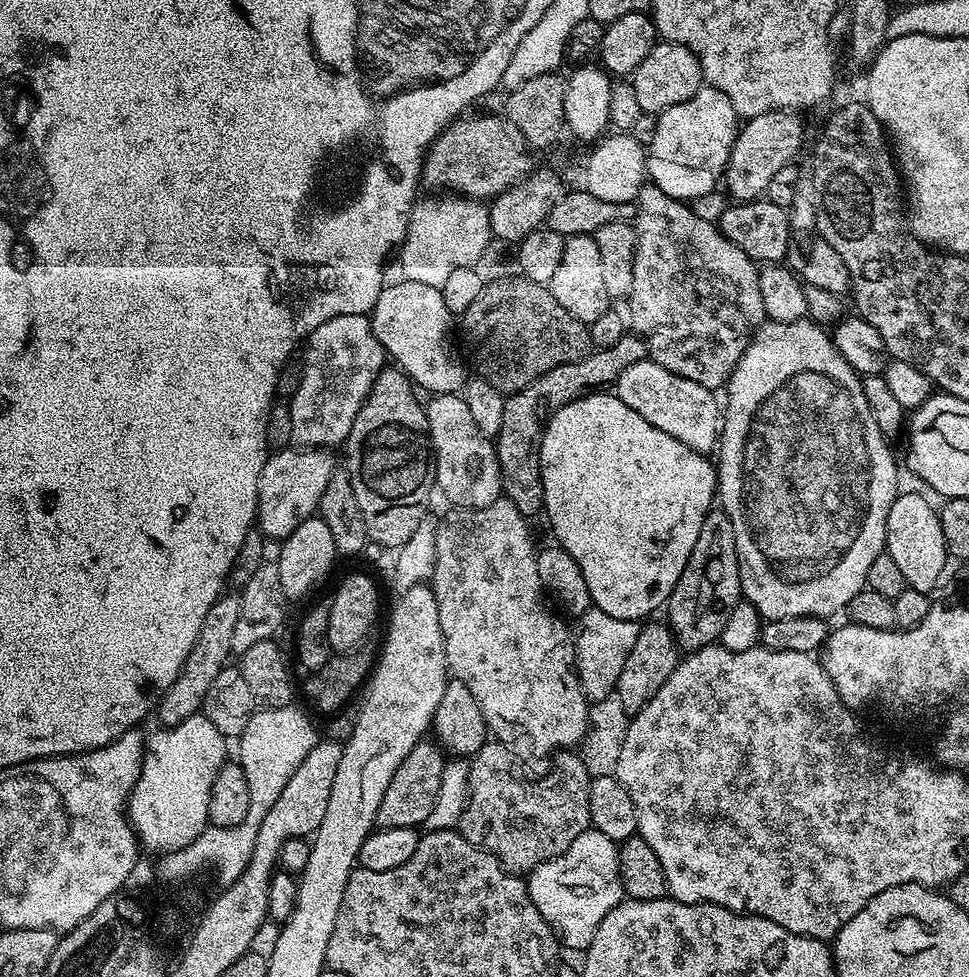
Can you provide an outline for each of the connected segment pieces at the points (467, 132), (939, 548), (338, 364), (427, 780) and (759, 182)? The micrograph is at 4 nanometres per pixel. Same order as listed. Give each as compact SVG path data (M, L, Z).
M465 114L452 121L432 143L424 157L422 184L428 188L446 188L452 194L487 201L533 171L529 149L510 127L507 119Z
M901 491L894 503L890 506L890 514L886 518L886 551L890 558L894 558L899 568L902 569L902 578L910 588L919 592L931 593L932 587L940 580L940 575L944 572L944 567L950 563L947 543L943 538L942 524L940 522L939 511L924 496L919 496L916 492Z
M342 314L322 322L308 335L303 352L304 373L290 399L293 441L301 448L332 450L335 444L337 447L347 440L358 410L362 410L373 382L386 367L386 353L374 334L371 319L358 314Z
M425 738L419 740L406 754L406 762L398 766L386 794L382 794L382 806L378 806L376 828L415 828L419 829L430 818L434 802L438 802L438 786L442 786L442 770L446 763L446 753L439 743Z
M780 109L749 117L737 131L731 156L724 169L725 189L738 202L754 201L767 193L770 180L784 166L793 163L802 146L802 120L799 113Z

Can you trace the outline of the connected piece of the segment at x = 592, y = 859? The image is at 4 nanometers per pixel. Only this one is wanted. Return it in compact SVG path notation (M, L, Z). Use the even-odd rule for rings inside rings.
M591 826L570 842L570 850L542 862L533 872L527 873L526 883L534 906L538 906L538 914L542 914L553 932L562 933L563 944L579 950L590 946L598 922L625 899L617 841L606 838L606 834Z

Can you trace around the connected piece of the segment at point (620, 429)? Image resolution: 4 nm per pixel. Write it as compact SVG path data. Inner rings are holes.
M601 390L601 391L598 391L598 392L591 392L591 394L589 394L589 395L588 395L588 396L583 396L583 397L582 397L582 398L578 398L578 399L577 399L577 400L575 400L575 401L574 401L574 402L570 402L570 403L569 403L569 404L567 404L567 405L566 405L566 406L562 406L562 407L561 407L561 408L559 408L559 409L558 409L558 410L557 410L557 412L556 412L556 413L554 413L554 415L552 415L552 416L549 416L549 418L548 418L548 422L547 422L547 424L545 424L545 425L544 425L544 435L543 435L543 436L541 436L541 437L540 437L540 473L541 473L541 474L542 474L542 490L543 490L543 491L544 491L544 512L545 512L545 513L546 513L546 517L547 517L547 516L548 516L548 524L549 524L549 526L550 526L550 527L552 527L552 532L553 532L553 534L554 534L554 535L556 535L556 538L554 538L554 540L555 540L555 543L556 543L556 544L557 544L557 545L560 545L560 546L561 546L561 547L562 547L562 548L564 548L564 550L565 550L565 552L566 552L566 554L570 554L570 557L572 557L572 558L574 558L574 562L576 562L576 563L577 563L577 564L578 564L578 569L579 569L579 570L580 570L580 571L581 571L581 572L582 572L582 578L584 578L584 579L585 579L585 582L586 582L586 588L587 588L587 590L588 590L588 591L589 591L589 598L590 598L590 600L591 600L591 603L592 603L592 604L593 604L593 605L594 605L594 607L595 607L595 608L597 608L597 609L598 609L598 610L602 610L602 611L603 611L603 612L605 612L605 613L606 613L606 614L610 614L610 618L622 618L622 619L623 619L623 620L635 620L635 621L637 621L637 622L640 622L640 621L643 621L643 620L644 620L644 619L645 619L645 618L648 618L648 617L644 617L644 618L643 618L643 616L648 616L648 615L650 615L650 614L651 614L651 612L656 612L656 611L658 611L658 610L659 610L659 608L660 608L660 611L661 611L661 609L663 609L663 608L664 608L664 607L665 607L665 605L667 605L667 603L668 603L668 599L669 599L669 598L670 598L670 594L671 594L671 593L672 593L672 591L673 591L673 590L674 590L674 586L675 586L675 585L676 585L676 583L677 583L677 582L678 582L678 578L682 578L682 570L686 570L686 562L690 562L690 554L691 554L691 553L692 553L692 551L693 551L693 550L694 550L694 542L698 542L698 530L702 530L702 522L703 522L703 521L704 521L704 519L705 519L705 518L706 518L706 514L707 514L707 513L708 513L708 512L710 512L710 511L713 511L713 508L714 508L714 501L715 501L715 500L716 500L716 499L717 499L717 496L718 496L718 468L717 468L717 465L716 465L716 464L715 464L715 463L713 463L713 461L712 461L712 464L711 464L711 462L710 462L710 461L708 461L708 459L709 459L709 457L708 457L708 456L707 456L707 455L705 455L705 453L702 453L702 452L695 452L695 451L694 451L694 450L690 450L690 446L686 446L686 445L685 445L685 444L683 444L683 443L682 443L682 442L678 442L678 441L677 441L677 440L675 440L675 439L674 439L674 438L670 438L670 434L666 434L666 430L658 430L658 426L650 426L650 422L646 422L646 418L642 418L642 414L638 414L638 410L630 410L630 406L626 406L626 402L622 402L622 401L621 401L621 400L620 400L620 399L618 399L618 398L617 398L617 396L616 396L616 395L614 395L614 394L613 394L613 393L612 393L612 392L611 392L611 391L608 391L608 390Z

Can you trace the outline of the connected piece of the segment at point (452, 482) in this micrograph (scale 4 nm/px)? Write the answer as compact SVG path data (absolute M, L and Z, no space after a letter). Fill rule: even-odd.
M436 394L427 401L428 436L436 454L436 488L457 509L485 508L501 499L500 459L496 445L474 426L463 395Z

